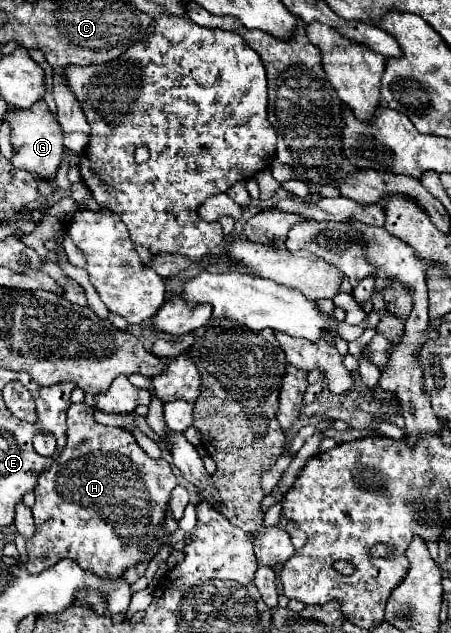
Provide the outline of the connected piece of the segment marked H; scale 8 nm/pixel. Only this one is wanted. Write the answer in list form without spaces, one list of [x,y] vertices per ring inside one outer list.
[[[85,403],[71,405],[67,411],[67,447],[61,451],[57,459],[53,459],[51,467],[39,475],[35,487],[35,535],[27,541],[27,569],[37,573],[39,569],[47,569],[55,565],[59,559],[69,557],[83,565],[83,569],[91,569],[101,577],[117,577],[125,573],[137,561],[149,559],[159,553],[163,543],[177,543],[185,539],[185,531],[177,531],[177,535],[165,535],[163,521],[171,491],[177,487],[177,477],[171,471],[171,465],[165,459],[151,459],[133,439],[133,435],[125,429],[105,427],[93,419],[93,407]]]

